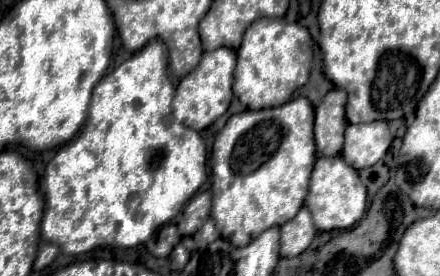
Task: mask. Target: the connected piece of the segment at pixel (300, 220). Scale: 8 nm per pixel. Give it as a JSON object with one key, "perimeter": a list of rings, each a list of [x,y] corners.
{"perimeter":[[[303,206],[297,216],[281,226],[281,256],[299,256],[315,238],[317,230],[311,222],[309,210]]]}

